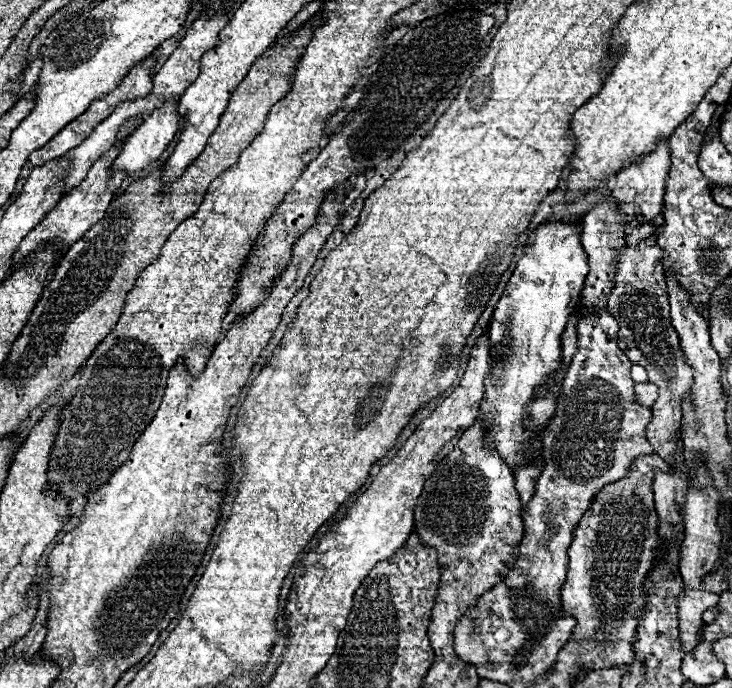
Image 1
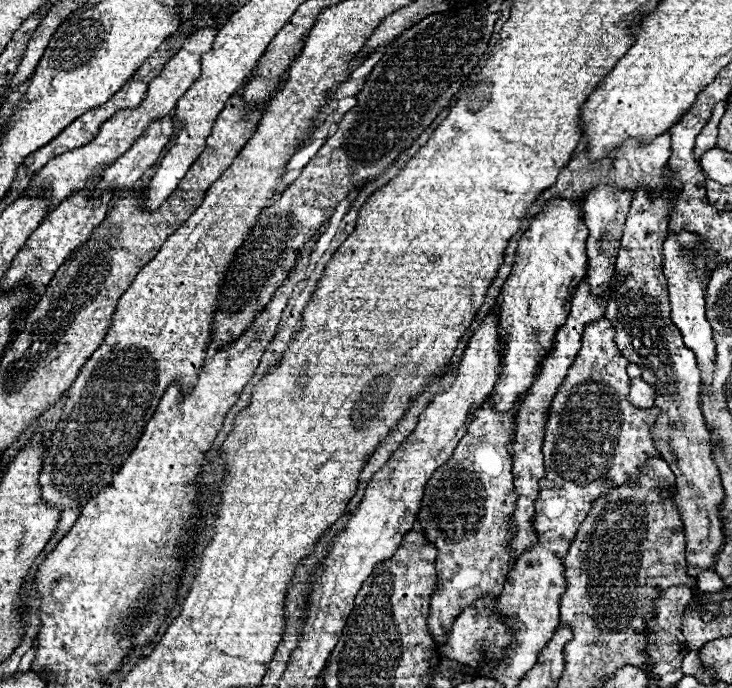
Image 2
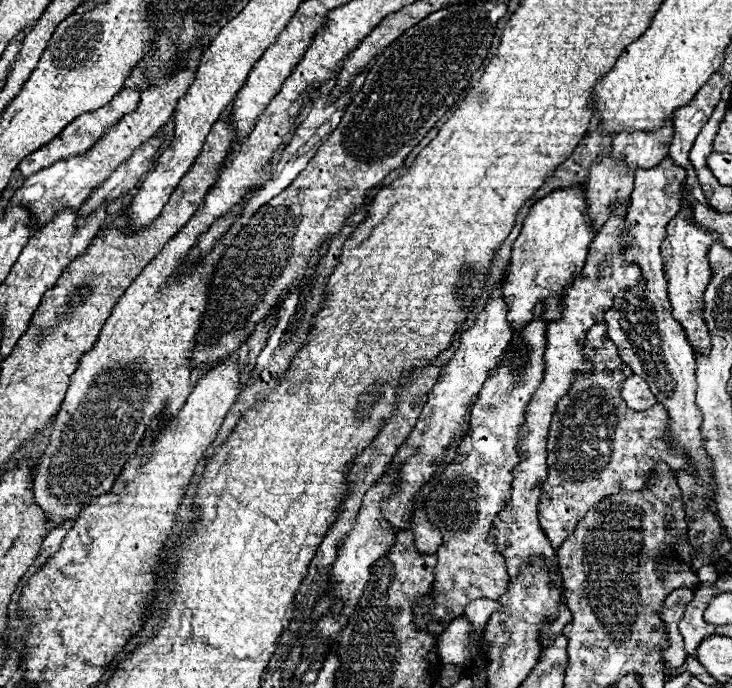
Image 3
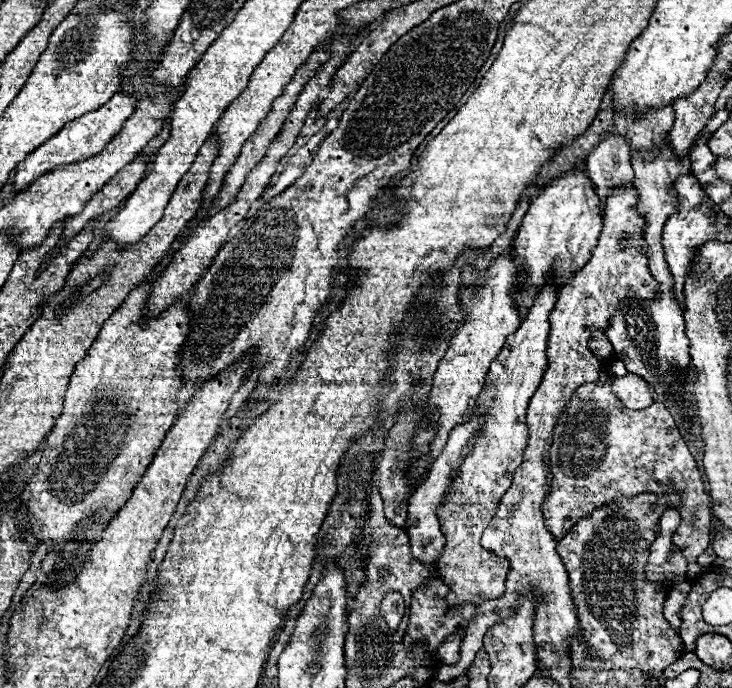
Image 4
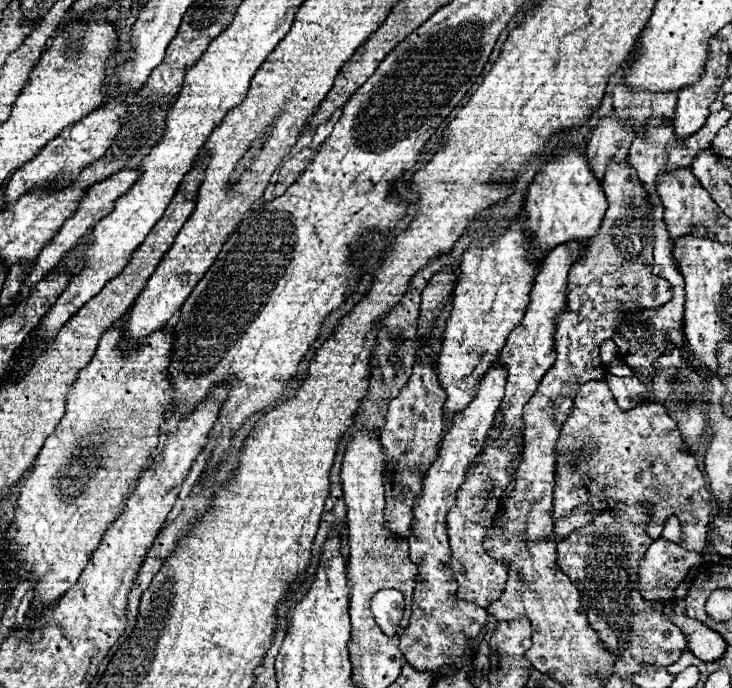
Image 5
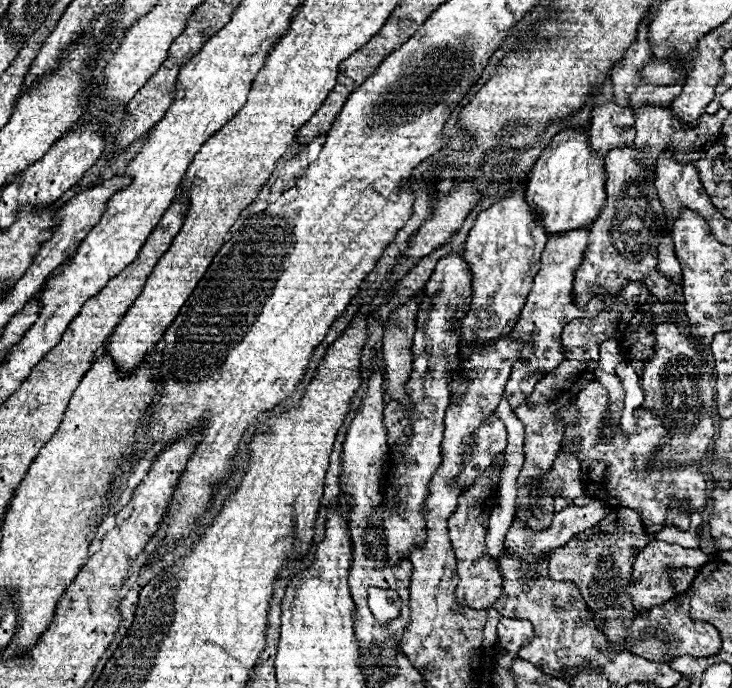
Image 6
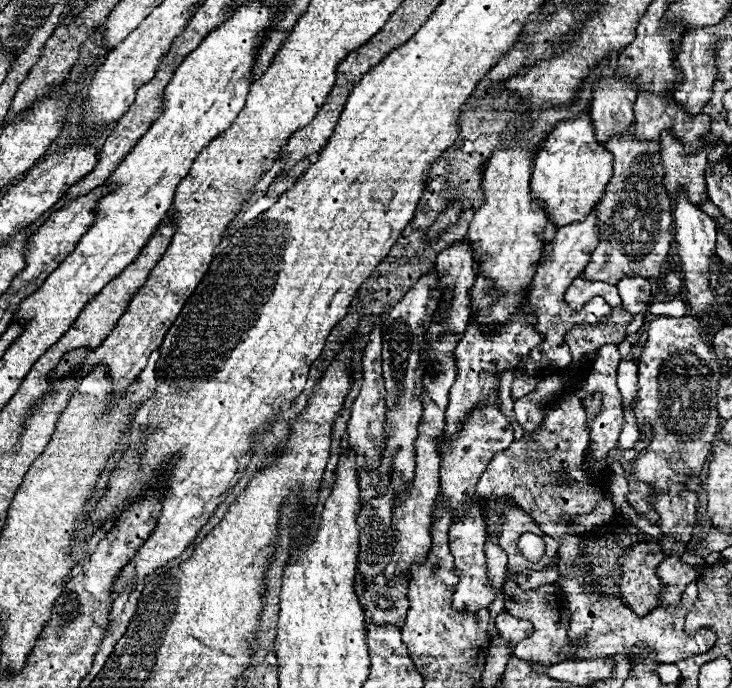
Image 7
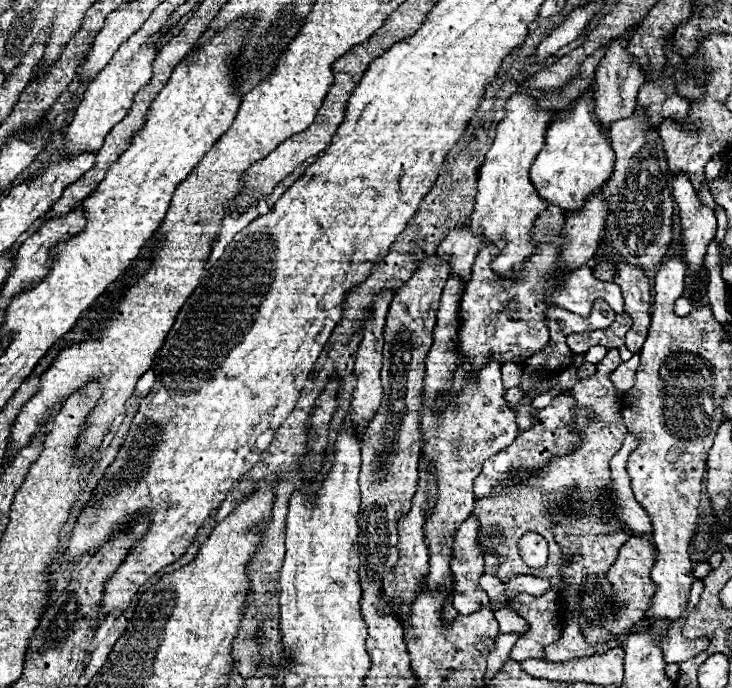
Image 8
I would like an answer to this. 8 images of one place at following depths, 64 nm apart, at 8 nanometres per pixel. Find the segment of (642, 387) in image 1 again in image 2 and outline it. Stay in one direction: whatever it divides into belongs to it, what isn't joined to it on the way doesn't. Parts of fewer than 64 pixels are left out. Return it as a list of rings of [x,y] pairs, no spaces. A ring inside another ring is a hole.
[[[640,378],[630,382],[630,402],[634,406],[638,406],[638,408],[652,408],[654,406],[654,398],[656,398],[654,388],[648,382],[644,382]]]

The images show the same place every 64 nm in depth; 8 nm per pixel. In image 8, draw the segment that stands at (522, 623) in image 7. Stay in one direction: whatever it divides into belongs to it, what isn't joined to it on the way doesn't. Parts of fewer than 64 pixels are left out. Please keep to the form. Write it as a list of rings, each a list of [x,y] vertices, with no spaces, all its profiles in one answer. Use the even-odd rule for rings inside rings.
[[[502,608],[494,612],[494,616],[500,624],[500,634],[526,634],[528,632],[528,622],[510,608]]]

